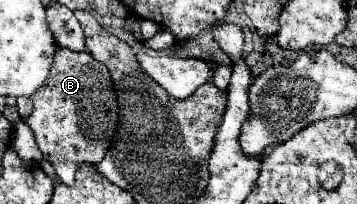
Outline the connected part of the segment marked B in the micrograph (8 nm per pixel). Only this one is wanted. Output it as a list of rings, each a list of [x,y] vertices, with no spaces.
[[[59,48],[43,88],[31,96],[31,102],[33,110],[23,122],[33,130],[43,158],[53,164],[63,184],[75,182],[75,170],[81,162],[103,160],[117,126],[117,96],[111,74],[101,62],[87,52]]]

